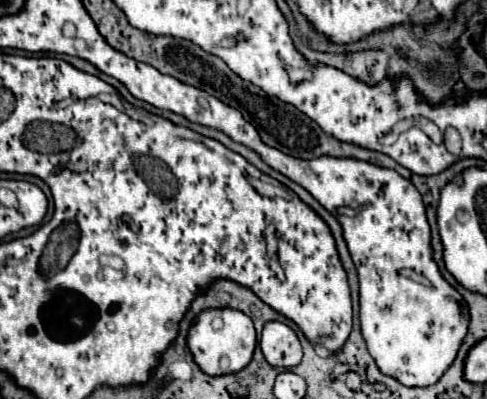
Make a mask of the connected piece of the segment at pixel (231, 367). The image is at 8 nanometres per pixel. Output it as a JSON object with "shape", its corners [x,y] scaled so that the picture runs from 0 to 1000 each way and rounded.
{"shape":[[[458,772],[458,777],[421,777],[405,792],[396,822],[384,842],[388,877],[409,912],[409,922],[429,942],[454,942],[491,932],[503,922],[524,877],[524,822],[511,792],[491,777]]]}

